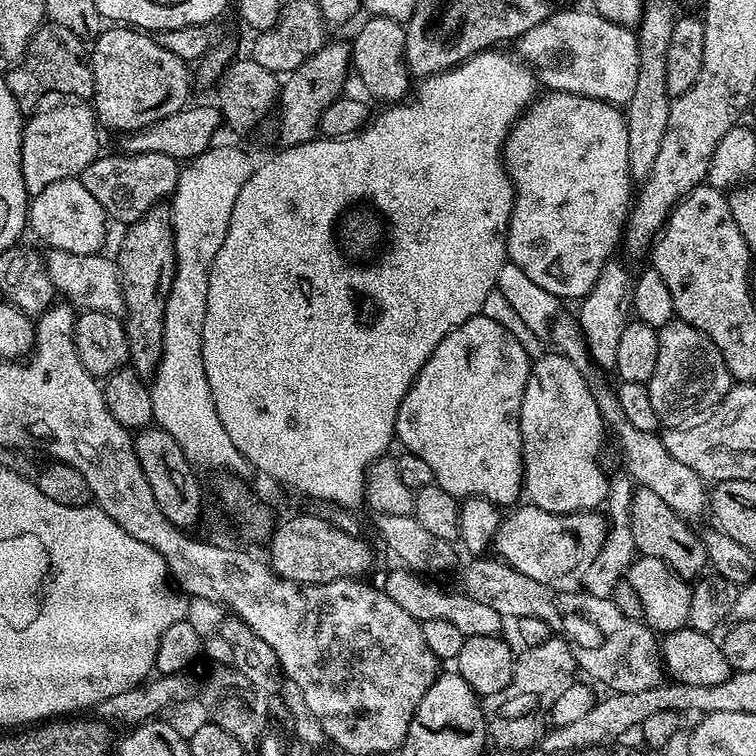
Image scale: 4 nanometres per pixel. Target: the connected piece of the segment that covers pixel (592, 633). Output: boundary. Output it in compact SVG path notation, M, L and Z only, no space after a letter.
M475 557L465 566L461 585L465 595L493 607L504 620L520 617L544 620L551 631L572 648L577 669L585 672L589 681L597 680L613 693L646 690L661 683L662 668L654 659L658 648L657 637L647 624L626 618L611 598L592 597L585 590L554 590L552 586L543 585L514 570L504 561L486 557Z

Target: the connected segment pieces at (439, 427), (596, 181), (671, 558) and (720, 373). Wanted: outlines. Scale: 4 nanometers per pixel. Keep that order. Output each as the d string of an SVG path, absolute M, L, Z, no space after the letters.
M478 315L462 322L430 354L416 381L404 395L396 415L395 439L430 466L432 479L457 498L481 496L492 504L515 505L522 496L524 451L520 441L520 403L526 390L530 355L524 344L492 316Z
M553 90L547 94L549 96L541 95L531 105L530 110L521 115L508 131L508 137L504 139L502 159L505 168L508 169L508 176L512 179L514 189L512 213L506 229L506 256L509 261L517 264L531 281L542 286L543 290L561 301L573 300L576 302L587 296L588 291L594 286L594 282L598 282L598 274L604 269L604 265L613 259L612 251L615 250L616 243L618 245L621 243L626 231L626 221L634 199L634 181L630 174L630 154L628 153L628 121L625 113L617 105L607 104L598 98Z
M637 487L633 491L629 522L634 546L639 555L662 558L666 566L670 566L681 578L689 582L695 581L709 567L707 543L703 539L699 540L695 530L688 525L691 523L685 517L679 516L670 506L666 506L666 502L662 502L662 498L654 494L654 490Z
M676 318L659 333L654 374L647 383L650 403L664 428L683 428L721 404L734 381L720 351L694 326Z

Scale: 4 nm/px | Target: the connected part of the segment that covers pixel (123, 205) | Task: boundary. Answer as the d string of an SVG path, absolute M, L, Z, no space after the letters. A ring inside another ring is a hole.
M129 151L129 156L107 156L101 154L85 166L79 180L101 203L107 215L114 221L131 222L144 216L151 208L157 207L163 198L171 197L176 191L176 179L180 176L180 168L167 151L137 152Z

